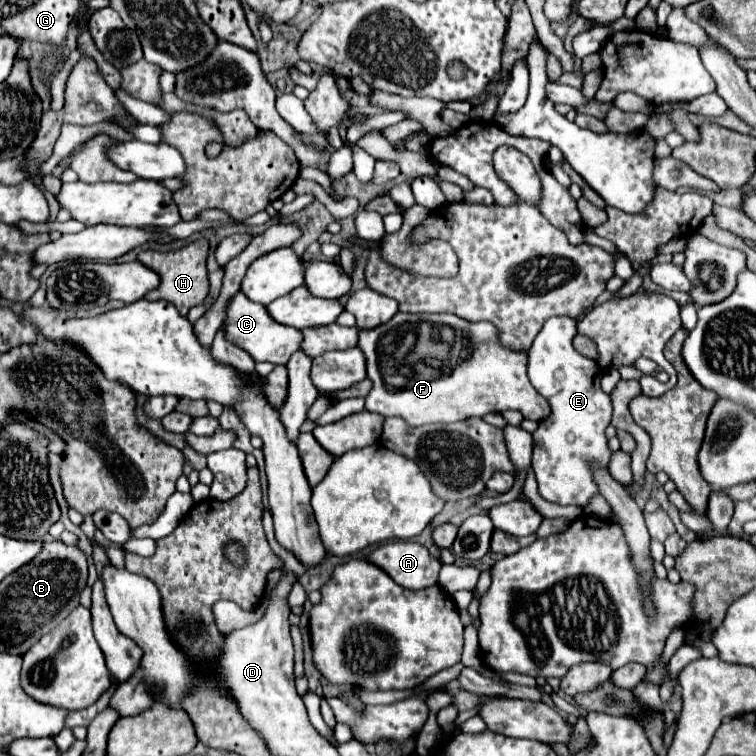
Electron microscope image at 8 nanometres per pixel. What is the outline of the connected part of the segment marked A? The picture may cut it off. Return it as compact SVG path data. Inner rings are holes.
M414 541L384 543L366 559L386 571L404 589L426 589L436 585L442 567L440 559L432 557L426 547Z

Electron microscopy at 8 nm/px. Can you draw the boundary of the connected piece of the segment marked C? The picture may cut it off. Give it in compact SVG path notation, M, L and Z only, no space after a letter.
M238 291L228 301L222 329L224 329L224 337L228 337L228 341L232 341L232 345L240 345L240 349L244 349L256 363L264 361L264 363L274 363L274 365L286 365L290 355L294 351L298 351L300 341L302 341L302 333L298 329L280 325L280 323L268 319L266 307L260 303L248 301L248 297L244 297L242 291Z

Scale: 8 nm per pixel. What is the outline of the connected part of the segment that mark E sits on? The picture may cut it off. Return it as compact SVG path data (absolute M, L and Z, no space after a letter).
M550 317L528 353L530 383L552 407L552 415L540 421L540 427L532 433L532 467L542 499L586 509L590 499L600 493L594 481L594 471L608 469L612 455L604 433L612 419L612 401L600 389L602 369L588 357L580 355L572 345L572 339L578 333L576 323L574 317Z

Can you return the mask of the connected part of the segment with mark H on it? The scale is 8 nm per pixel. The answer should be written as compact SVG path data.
M200 239L196 243L190 243L178 251L140 251L138 259L142 265L146 265L148 269L152 269L154 273L158 273L160 277L160 285L154 291L148 291L144 295L144 299L148 301L170 301L172 305L176 305L176 309L180 311L180 315L186 317L188 309L204 303L206 295L208 295L208 271L206 271L206 257L208 257L208 241Z

